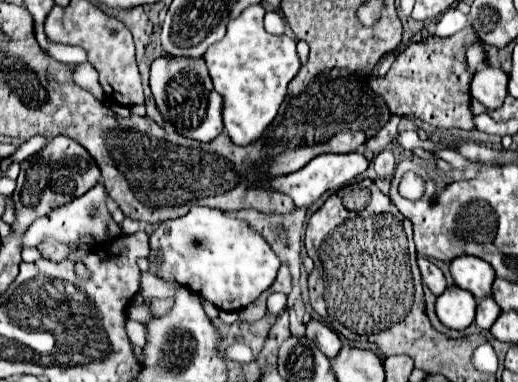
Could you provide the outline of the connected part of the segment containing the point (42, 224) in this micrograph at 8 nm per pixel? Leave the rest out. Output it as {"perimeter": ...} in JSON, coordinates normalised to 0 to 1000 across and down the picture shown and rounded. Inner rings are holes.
{"perimeter":[[[189,482],[181,487],[178,497],[170,497],[162,513],[154,513],[151,524],[139,524],[135,534],[127,539],[116,539],[108,545],[104,555],[97,555],[93,565],[85,571],[73,571],[46,613],[42,613],[42,644],[46,649],[58,649],[58,644],[73,644],[89,618],[100,618],[108,623],[112,634],[124,634],[124,639],[135,639],[135,634],[147,634],[154,618],[170,613],[170,618],[181,618],[185,634],[197,634],[205,628],[205,586],[212,576],[212,550],[208,550],[208,513],[201,503],[201,487]]]}

